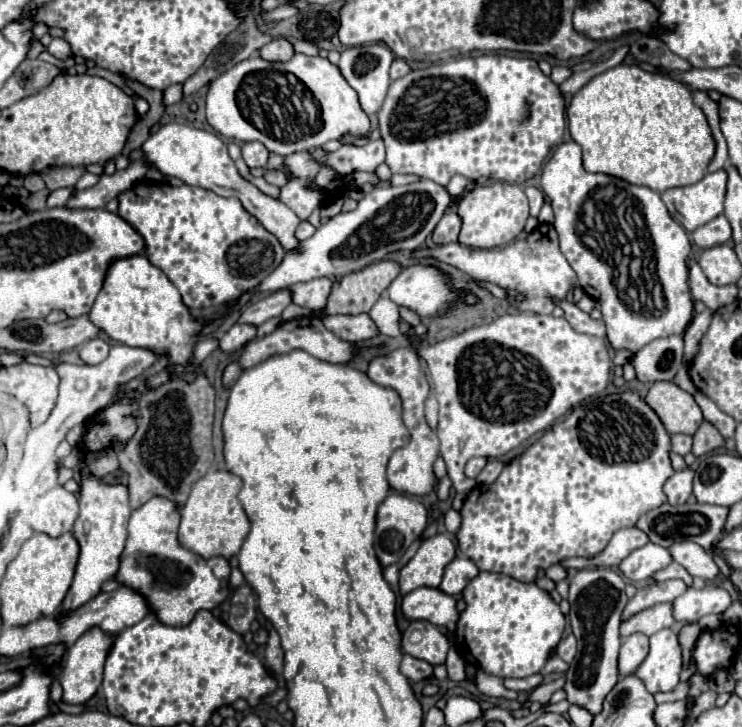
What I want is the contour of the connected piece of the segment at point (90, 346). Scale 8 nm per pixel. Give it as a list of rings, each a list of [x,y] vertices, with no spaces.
[[[93,338],[93,340],[85,342],[83,348],[81,348],[81,352],[79,352],[81,360],[85,364],[89,364],[89,366],[101,364],[107,358],[107,354],[109,354],[109,344],[103,342],[101,338]]]

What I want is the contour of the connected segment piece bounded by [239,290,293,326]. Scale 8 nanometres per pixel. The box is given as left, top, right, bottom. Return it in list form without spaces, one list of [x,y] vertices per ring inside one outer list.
[[[277,290],[273,294],[267,294],[265,298],[259,296],[257,300],[251,300],[241,308],[239,322],[259,326],[259,324],[263,324],[265,320],[269,320],[273,316],[281,316],[281,312],[293,302],[291,298],[293,296],[291,296],[289,290]]]

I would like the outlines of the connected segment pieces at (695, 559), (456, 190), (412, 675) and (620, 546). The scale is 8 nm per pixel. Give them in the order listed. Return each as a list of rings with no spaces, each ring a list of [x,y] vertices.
[[[693,542],[673,544],[669,548],[669,552],[671,552],[673,560],[679,562],[691,576],[699,576],[703,580],[713,582],[721,574],[713,556],[705,548],[701,548],[699,544],[693,544]]]
[[[455,176],[451,178],[451,182],[447,184],[447,192],[451,196],[459,196],[463,190],[465,190],[465,184],[467,184],[467,178],[465,176]]]
[[[403,654],[401,672],[403,672],[411,682],[421,682],[421,680],[433,678],[433,666],[427,664],[425,660],[413,658],[413,656],[409,656],[409,654]]]
[[[623,528],[619,532],[613,534],[613,538],[609,540],[607,548],[603,548],[603,552],[595,554],[595,556],[587,556],[587,558],[569,558],[563,560],[561,564],[567,570],[583,570],[583,568],[613,568],[617,566],[627,554],[631,554],[633,550],[645,546],[649,540],[647,536],[639,530],[639,528]]]

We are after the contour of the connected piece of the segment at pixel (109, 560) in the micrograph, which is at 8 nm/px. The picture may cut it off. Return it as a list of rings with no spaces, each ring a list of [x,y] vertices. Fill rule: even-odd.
[[[79,464],[75,468],[73,478],[79,484],[79,504],[81,504],[81,514],[75,522],[73,534],[81,546],[81,554],[75,568],[73,584],[69,588],[69,594],[63,600],[63,612],[75,610],[77,606],[97,596],[101,590],[101,584],[115,576],[119,568],[119,554],[123,552],[125,538],[127,538],[127,522],[131,516],[127,486],[103,482],[99,476],[91,474],[87,464]]]

